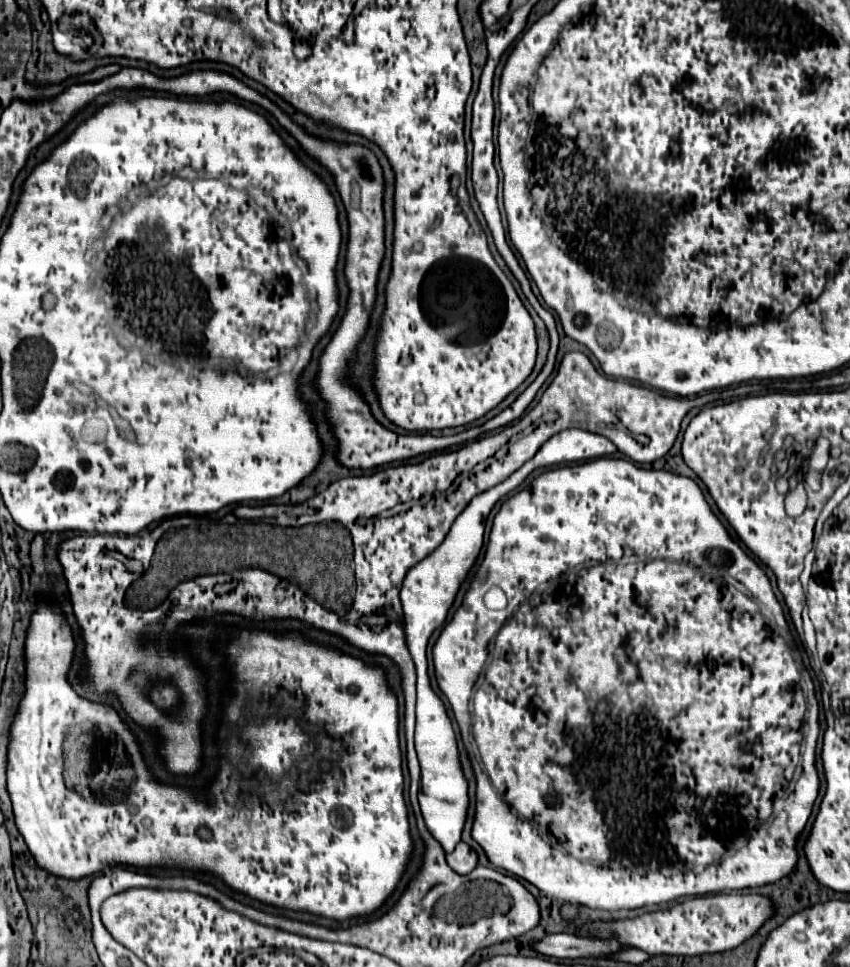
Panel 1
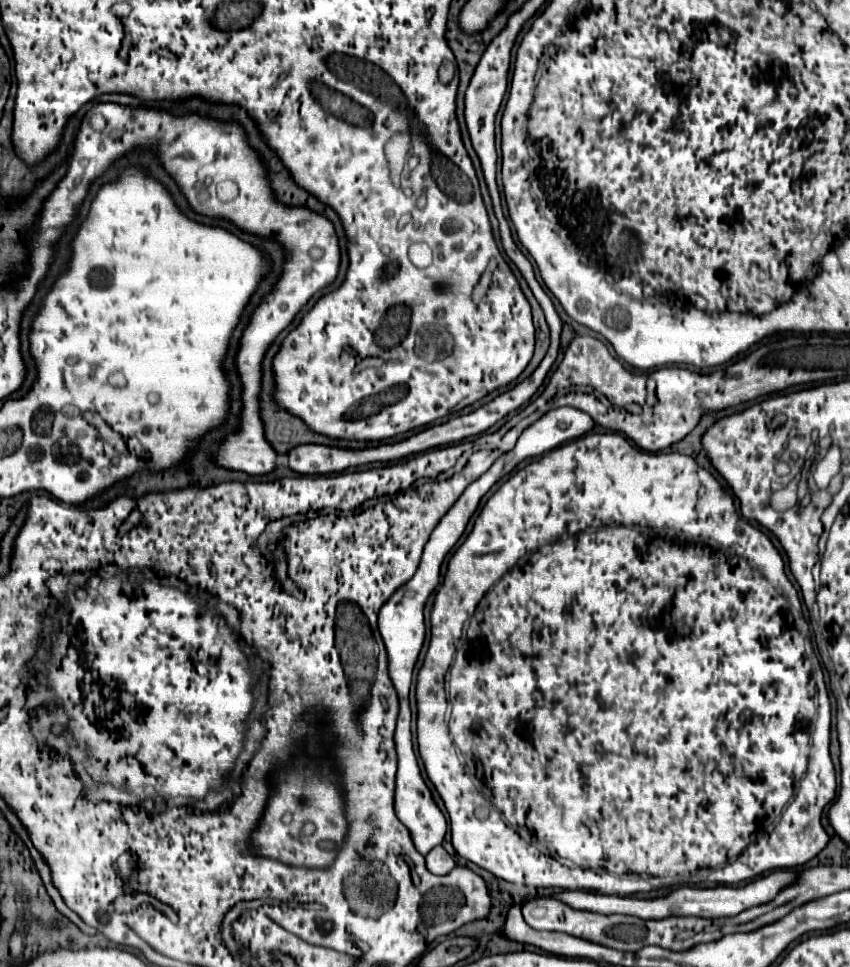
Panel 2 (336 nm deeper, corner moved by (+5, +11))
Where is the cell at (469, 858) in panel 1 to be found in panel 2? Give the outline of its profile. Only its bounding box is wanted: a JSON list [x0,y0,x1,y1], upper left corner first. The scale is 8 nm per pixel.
[426,846,456,876]

